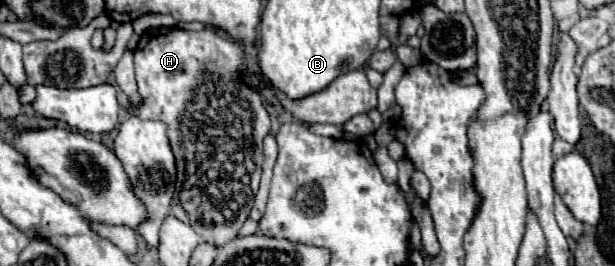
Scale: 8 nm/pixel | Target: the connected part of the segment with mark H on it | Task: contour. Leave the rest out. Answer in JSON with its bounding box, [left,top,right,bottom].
[133,27,269,247]

